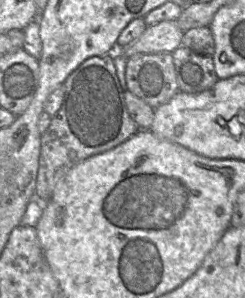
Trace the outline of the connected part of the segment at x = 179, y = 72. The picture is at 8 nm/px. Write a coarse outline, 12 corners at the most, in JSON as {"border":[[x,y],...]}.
{"border":[[172,52],[179,91],[200,93],[219,80],[212,56]]}

